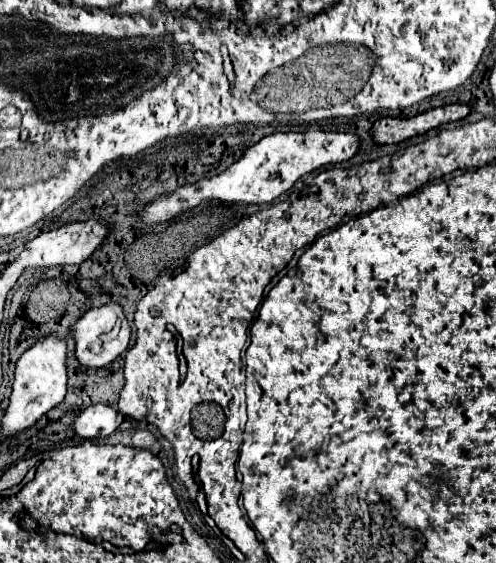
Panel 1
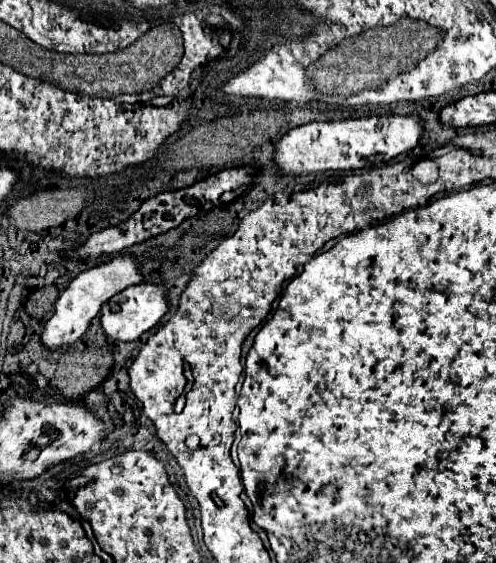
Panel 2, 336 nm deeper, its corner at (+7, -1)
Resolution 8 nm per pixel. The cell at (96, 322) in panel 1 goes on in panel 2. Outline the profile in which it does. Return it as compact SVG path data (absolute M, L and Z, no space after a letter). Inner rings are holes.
M138 284L128 286L124 292L112 296L108 304L102 308L102 328L108 338L132 342L138 340L144 332L152 330L160 324L164 314L168 312L168 288L164 284Z

